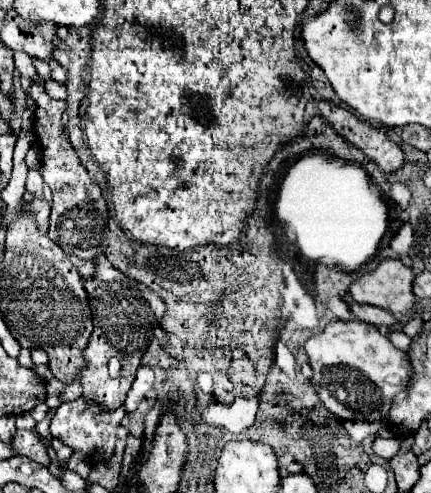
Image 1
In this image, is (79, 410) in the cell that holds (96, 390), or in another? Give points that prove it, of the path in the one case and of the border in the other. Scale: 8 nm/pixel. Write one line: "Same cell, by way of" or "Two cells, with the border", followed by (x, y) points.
Two cells, with the border (81, 396), (87, 401), (87, 404), (100, 405), (102, 409), (108, 409), (110, 411), (113, 411), (117, 408), (123, 407)

